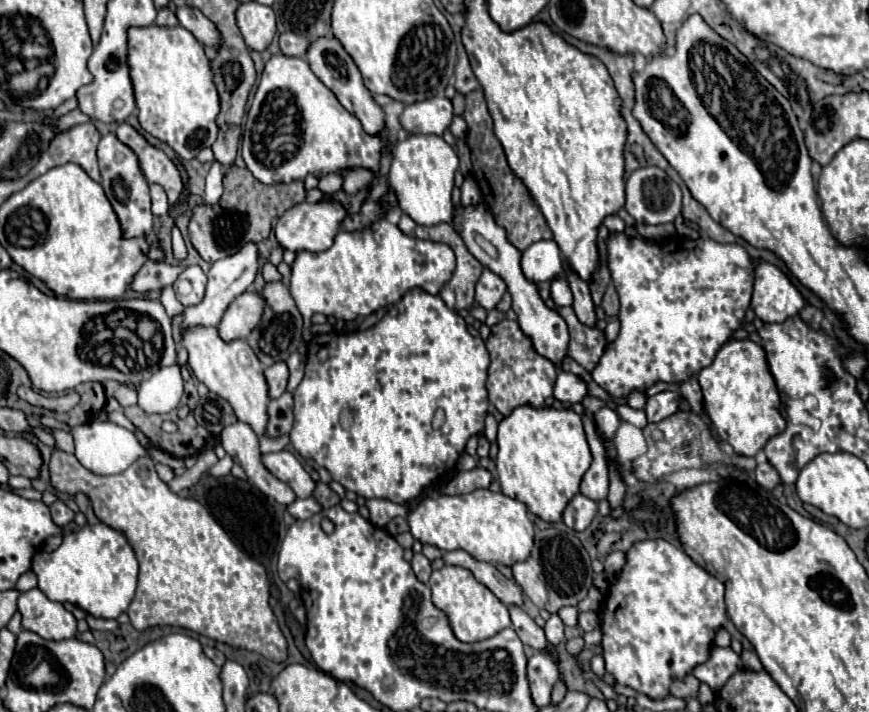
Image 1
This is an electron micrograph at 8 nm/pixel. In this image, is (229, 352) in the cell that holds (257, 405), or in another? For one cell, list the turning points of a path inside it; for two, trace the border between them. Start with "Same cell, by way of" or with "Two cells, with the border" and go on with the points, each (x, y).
Same cell, by way of (242, 379)

